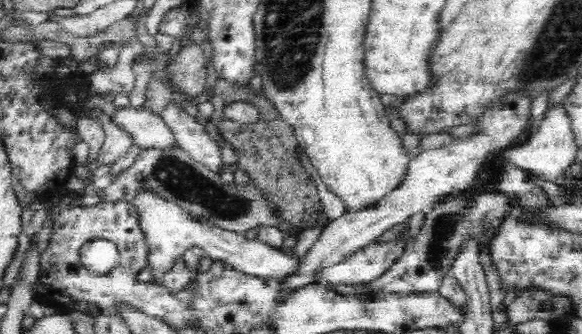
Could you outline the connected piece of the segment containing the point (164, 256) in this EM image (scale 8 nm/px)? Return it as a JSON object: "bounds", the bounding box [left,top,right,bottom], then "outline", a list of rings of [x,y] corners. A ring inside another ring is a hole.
{"bounds":[130,189,299,286],"outline":[[[143,189],[130,200],[130,203],[138,213],[138,227],[142,229],[146,239],[148,249],[146,266],[152,270],[151,283],[154,286],[162,286],[163,278],[175,260],[192,247],[201,248],[214,262],[223,262],[234,270],[245,272],[248,276],[278,281],[298,270],[299,259],[296,256],[285,254],[257,238],[248,240],[245,233],[230,232],[210,222],[198,220],[176,203],[164,200],[153,190]]]}

